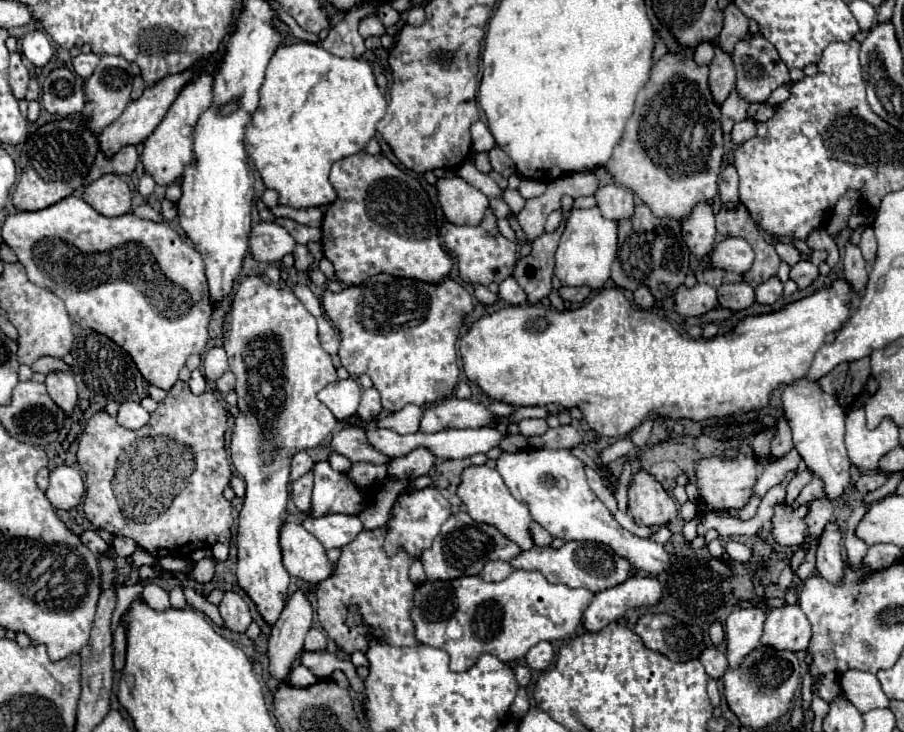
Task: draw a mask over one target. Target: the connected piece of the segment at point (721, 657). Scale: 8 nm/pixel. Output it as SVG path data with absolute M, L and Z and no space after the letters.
M716 646L704 648L702 654L700 654L700 662L702 662L702 666L706 668L706 674L712 676L712 678L722 678L724 670L728 668L726 654L720 652Z

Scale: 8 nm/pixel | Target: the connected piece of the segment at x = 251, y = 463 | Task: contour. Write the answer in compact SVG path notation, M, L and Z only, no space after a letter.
M246 276L240 280L232 308L224 316L224 348L228 344L228 364L236 376L238 394L238 416L234 418L234 430L230 438L232 464L238 474L246 480L246 496L240 512L238 530L238 586L252 598L264 622L274 626L282 606L286 606L290 574L282 564L280 528L284 524L288 482L290 482L290 460L304 448L316 448L332 430L338 420L334 414L316 400L316 394L328 384L336 382L336 370L330 354L320 346L316 318L304 308L304 304L290 292L264 282L260 276Z

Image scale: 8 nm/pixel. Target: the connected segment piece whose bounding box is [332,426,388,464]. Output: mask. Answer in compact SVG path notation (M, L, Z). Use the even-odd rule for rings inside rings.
M346 426L342 430L338 430L334 436L332 436L332 450L350 458L350 462L374 462L374 464L382 464L388 460L388 456L384 456L382 452L376 452L362 428L358 426Z

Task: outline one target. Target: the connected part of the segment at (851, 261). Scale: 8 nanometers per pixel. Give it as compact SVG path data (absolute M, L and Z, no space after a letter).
M850 242L846 244L846 254L844 254L844 278L856 294L862 292L868 284L868 270L866 270L866 262L860 254L860 248L852 246Z

